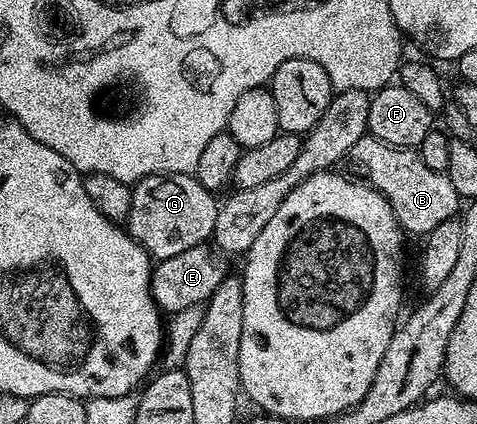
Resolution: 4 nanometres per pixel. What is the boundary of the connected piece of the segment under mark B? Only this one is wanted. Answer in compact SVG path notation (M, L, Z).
M367 132L360 140L356 140L356 144L352 144L348 158L366 173L365 181L385 196L388 204L392 204L392 212L396 212L398 222L407 235L424 236L432 232L436 224L444 224L444 220L455 217L459 213L460 199L456 188L452 188L452 180L447 174L432 172L432 168L428 168L428 164L424 164L424 160L418 155L417 149L409 146L389 146L384 144L384 140L373 138Z

